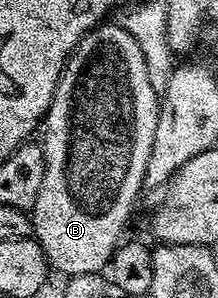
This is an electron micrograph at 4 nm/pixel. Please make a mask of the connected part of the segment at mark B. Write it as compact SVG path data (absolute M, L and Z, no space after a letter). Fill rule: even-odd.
M102 23L96 29L91 30L75 48L73 54L67 59L67 63L61 72L59 83L55 87L55 95L51 99L49 112L45 114L43 133L45 129L45 170L43 171L43 187L39 187L39 199L35 199L35 207L31 211L33 223L32 236L43 247L43 255L48 259L50 266L66 278L87 275L88 273L101 273L113 258L113 253L123 240L121 232L133 213L133 204L137 201L141 189L145 185L145 172L147 171L147 159L151 159L151 143L155 143L155 127L157 126L157 111L159 108L159 95L152 90L151 82L147 77L147 66L143 59L142 48L135 41L133 35L120 23Z

